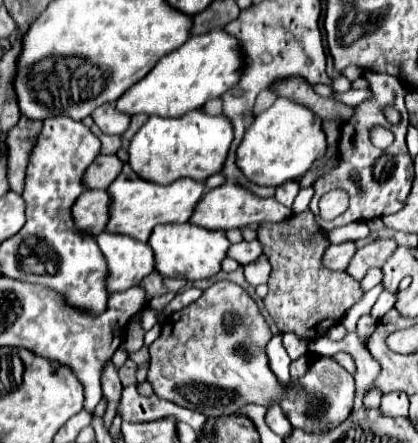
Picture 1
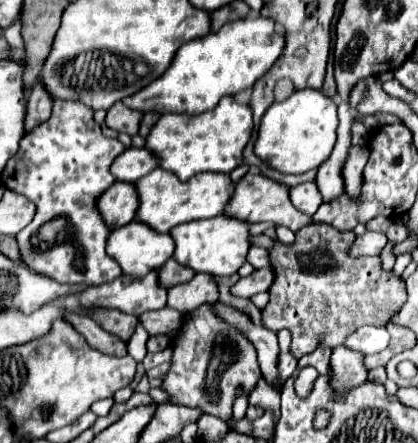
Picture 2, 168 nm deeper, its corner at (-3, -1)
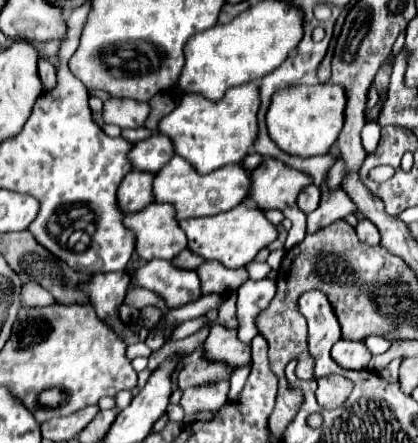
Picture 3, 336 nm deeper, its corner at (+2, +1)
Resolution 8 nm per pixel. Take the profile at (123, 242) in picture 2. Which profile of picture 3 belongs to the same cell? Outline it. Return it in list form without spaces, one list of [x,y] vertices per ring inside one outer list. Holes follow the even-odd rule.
[[[149,204],[145,210],[127,214],[125,226],[135,232],[135,250],[143,260],[173,260],[187,248],[187,236],[175,218],[173,204]]]

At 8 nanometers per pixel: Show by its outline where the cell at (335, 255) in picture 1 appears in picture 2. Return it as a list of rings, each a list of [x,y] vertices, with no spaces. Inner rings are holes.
[[[366,232],[364,236],[358,236],[354,240],[354,244],[350,246],[350,256],[378,256],[382,252],[382,248],[386,246],[386,236],[378,234],[378,232]]]

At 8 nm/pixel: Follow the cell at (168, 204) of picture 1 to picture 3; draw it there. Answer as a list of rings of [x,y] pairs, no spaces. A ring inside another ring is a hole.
[[[173,156],[161,170],[155,174],[153,194],[155,202],[169,202],[177,210],[177,220],[195,218],[195,216],[213,216],[227,212],[241,204],[249,196],[251,188],[251,170],[243,164],[229,164],[209,174],[199,174],[185,158]]]

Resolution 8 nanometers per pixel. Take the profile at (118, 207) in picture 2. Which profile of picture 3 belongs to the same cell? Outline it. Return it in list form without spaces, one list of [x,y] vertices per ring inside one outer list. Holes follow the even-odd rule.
[[[131,170],[117,194],[119,194],[119,206],[123,212],[139,212],[145,206],[149,206],[153,198],[153,176],[151,172],[141,172],[141,170]]]

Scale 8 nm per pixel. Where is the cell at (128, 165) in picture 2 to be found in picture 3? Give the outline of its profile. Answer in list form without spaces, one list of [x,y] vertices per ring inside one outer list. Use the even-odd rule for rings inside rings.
[[[161,132],[151,134],[147,140],[141,140],[133,146],[129,152],[129,160],[133,162],[133,168],[145,170],[145,172],[159,172],[175,154],[171,138],[167,138]]]

